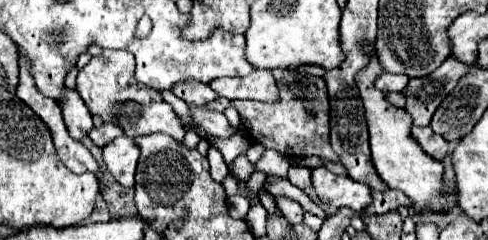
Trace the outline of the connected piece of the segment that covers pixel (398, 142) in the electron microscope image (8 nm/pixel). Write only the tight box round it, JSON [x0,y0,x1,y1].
[356,47,444,217]

